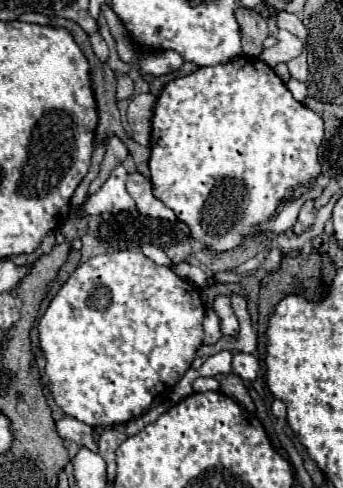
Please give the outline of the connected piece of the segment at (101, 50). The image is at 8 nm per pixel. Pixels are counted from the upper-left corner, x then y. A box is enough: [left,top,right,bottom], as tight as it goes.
[90,31,108,61]

